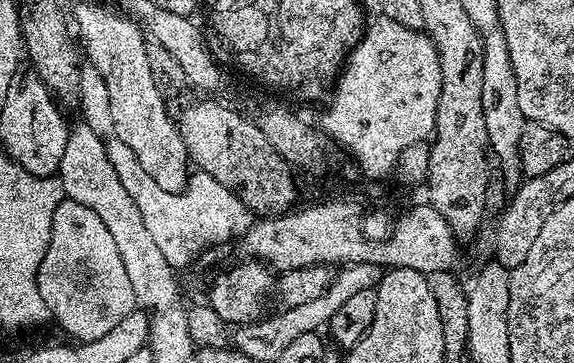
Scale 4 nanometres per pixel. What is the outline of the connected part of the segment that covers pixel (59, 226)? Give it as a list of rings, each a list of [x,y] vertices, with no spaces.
[[[64,201],[61,205],[57,205],[57,209],[53,213],[53,229],[49,237],[49,249],[41,261],[41,269],[39,270],[39,292],[45,301],[49,315],[52,315],[59,322],[60,329],[65,334],[72,335],[72,340],[84,343],[91,343],[95,339],[103,339],[109,333],[113,333],[137,309],[133,284],[130,283],[129,276],[125,274],[125,265],[121,261],[121,253],[117,253],[117,245],[113,242],[109,229],[105,229],[101,219],[91,209],[85,209],[85,205],[77,205],[70,201]]]

